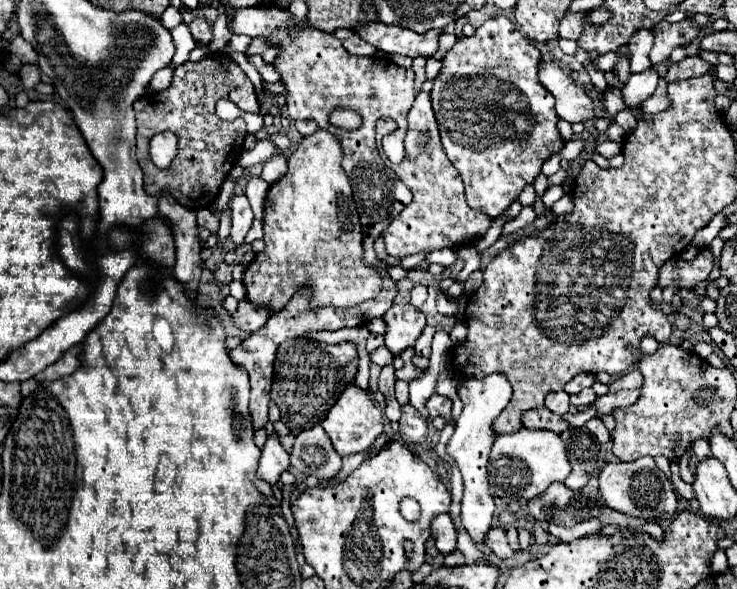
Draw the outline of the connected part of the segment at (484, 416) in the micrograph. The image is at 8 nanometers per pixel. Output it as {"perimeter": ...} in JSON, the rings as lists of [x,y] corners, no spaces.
{"perimeter":[[[493,373],[493,375],[487,375],[485,379],[461,381],[457,393],[463,401],[463,413],[459,415],[459,419],[455,423],[455,433],[447,443],[447,455],[453,457],[453,461],[457,463],[459,471],[463,475],[465,491],[463,491],[463,499],[461,499],[461,521],[463,521],[465,531],[473,539],[473,543],[479,547],[485,543],[485,535],[491,529],[493,515],[495,515],[495,503],[489,493],[489,483],[487,483],[487,459],[489,459],[491,445],[495,441],[491,423],[503,411],[503,407],[509,403],[511,385],[501,373]]]}

